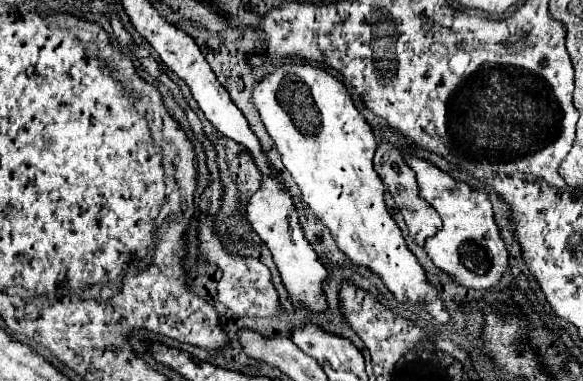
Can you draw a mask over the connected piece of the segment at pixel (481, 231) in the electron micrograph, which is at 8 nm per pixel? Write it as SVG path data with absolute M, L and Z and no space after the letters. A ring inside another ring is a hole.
M405 156L405 160L417 174L421 198L425 198L443 218L441 230L425 242L425 252L433 264L467 290L487 290L495 286L507 272L509 252L493 220L487 194L467 186L465 182L455 182L451 176L417 156ZM465 262L469 262L469 266Z

